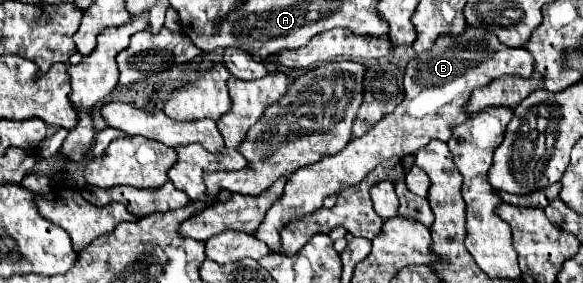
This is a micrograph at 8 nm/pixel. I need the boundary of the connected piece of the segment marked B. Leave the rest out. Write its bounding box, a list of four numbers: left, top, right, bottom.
[254,27,534,253]

